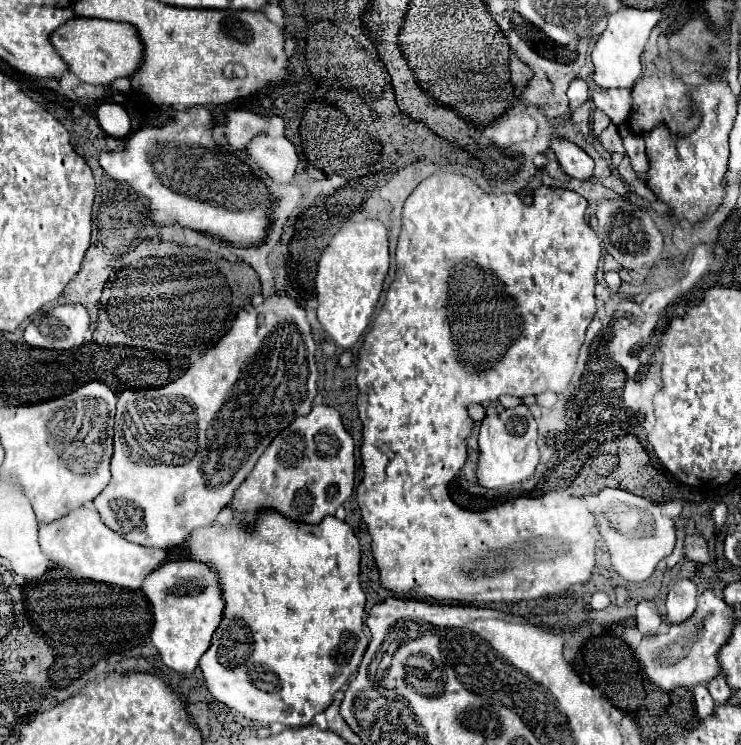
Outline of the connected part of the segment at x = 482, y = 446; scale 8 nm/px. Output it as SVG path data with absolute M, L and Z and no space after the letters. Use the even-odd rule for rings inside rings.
M526 405L504 409L502 413L496 415L486 415L478 431L480 457L476 467L476 485L486 489L500 489L532 477L540 459L536 439L538 439L536 421Z

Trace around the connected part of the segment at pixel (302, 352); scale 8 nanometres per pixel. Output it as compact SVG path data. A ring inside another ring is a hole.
M270 295L262 305L246 305L234 317L230 331L194 361L182 377L156 389L126 389L118 395L114 425L112 481L94 499L102 521L126 541L174 551L194 529L208 527L232 501L234 491L254 469L272 439L298 415L308 415L316 397L316 345L306 311L288 295Z

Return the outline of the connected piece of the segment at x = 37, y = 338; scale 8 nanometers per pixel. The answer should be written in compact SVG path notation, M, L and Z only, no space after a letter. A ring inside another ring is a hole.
M58 305L46 313L34 315L24 331L24 339L30 347L40 349L76 349L92 341L90 315L84 305Z

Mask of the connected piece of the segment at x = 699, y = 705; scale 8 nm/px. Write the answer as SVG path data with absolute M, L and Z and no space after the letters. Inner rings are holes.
M700 683L698 687L694 687L694 697L696 697L696 711L698 711L698 717L704 719L704 717L712 715L712 711L714 711L714 699L712 699L710 693L708 693L708 685Z

